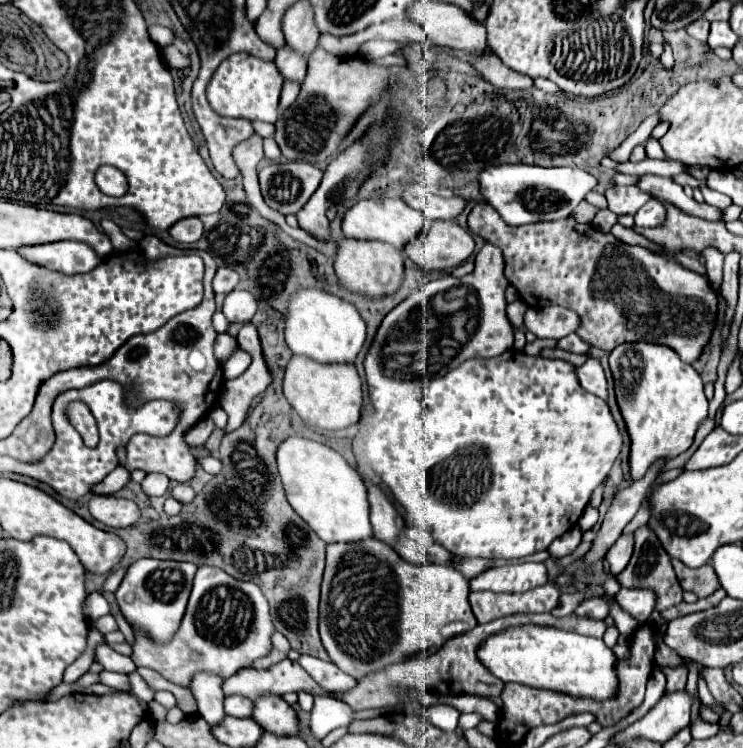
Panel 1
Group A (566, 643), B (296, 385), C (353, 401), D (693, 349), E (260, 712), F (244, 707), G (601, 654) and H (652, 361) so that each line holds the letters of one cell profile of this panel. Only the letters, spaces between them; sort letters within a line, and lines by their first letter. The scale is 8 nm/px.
A G
B C
D
E
F
H

